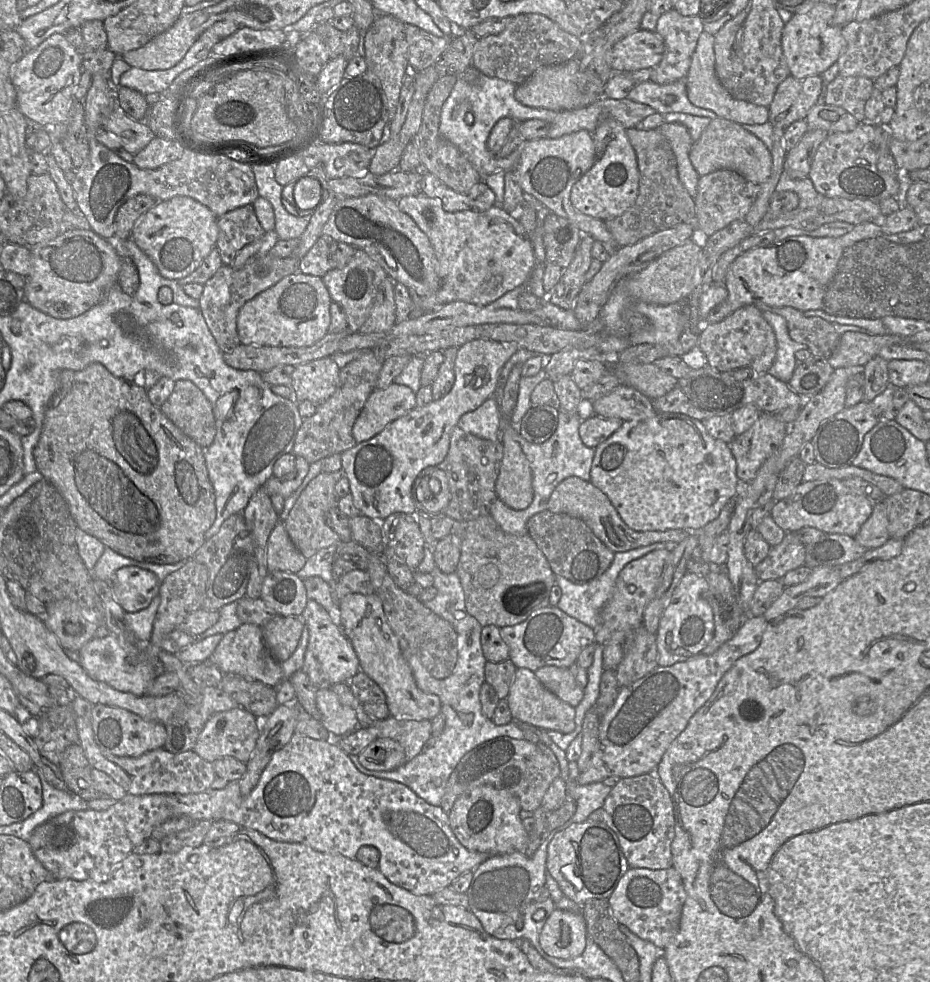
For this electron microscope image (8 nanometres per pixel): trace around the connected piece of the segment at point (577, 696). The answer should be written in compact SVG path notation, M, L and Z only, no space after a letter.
M546 665L534 673L548 690L571 706L576 707L583 699L584 688L576 682L568 667Z

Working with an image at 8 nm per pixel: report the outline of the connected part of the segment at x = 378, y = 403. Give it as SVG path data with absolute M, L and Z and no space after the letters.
M392 383L385 389L375 389L353 425L356 442L373 438L388 424L414 408L416 393L406 385Z

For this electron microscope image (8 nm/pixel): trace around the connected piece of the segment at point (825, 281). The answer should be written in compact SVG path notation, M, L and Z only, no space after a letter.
M881 221L864 222L855 225L849 233L840 237L816 238L807 235L787 237L783 236L782 232L779 232L779 237L776 236L772 243L746 251L730 265L724 282L728 297L710 311L708 316L703 319L703 325L721 322L737 309L755 303L764 303L771 307L792 307L801 312L823 310L826 289L836 273L843 252L856 242L882 235L886 234L883 234Z

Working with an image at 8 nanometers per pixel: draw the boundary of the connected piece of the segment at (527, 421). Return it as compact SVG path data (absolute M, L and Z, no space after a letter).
M555 404L532 405L518 425L518 433L531 443L548 440L558 425L559 408Z

